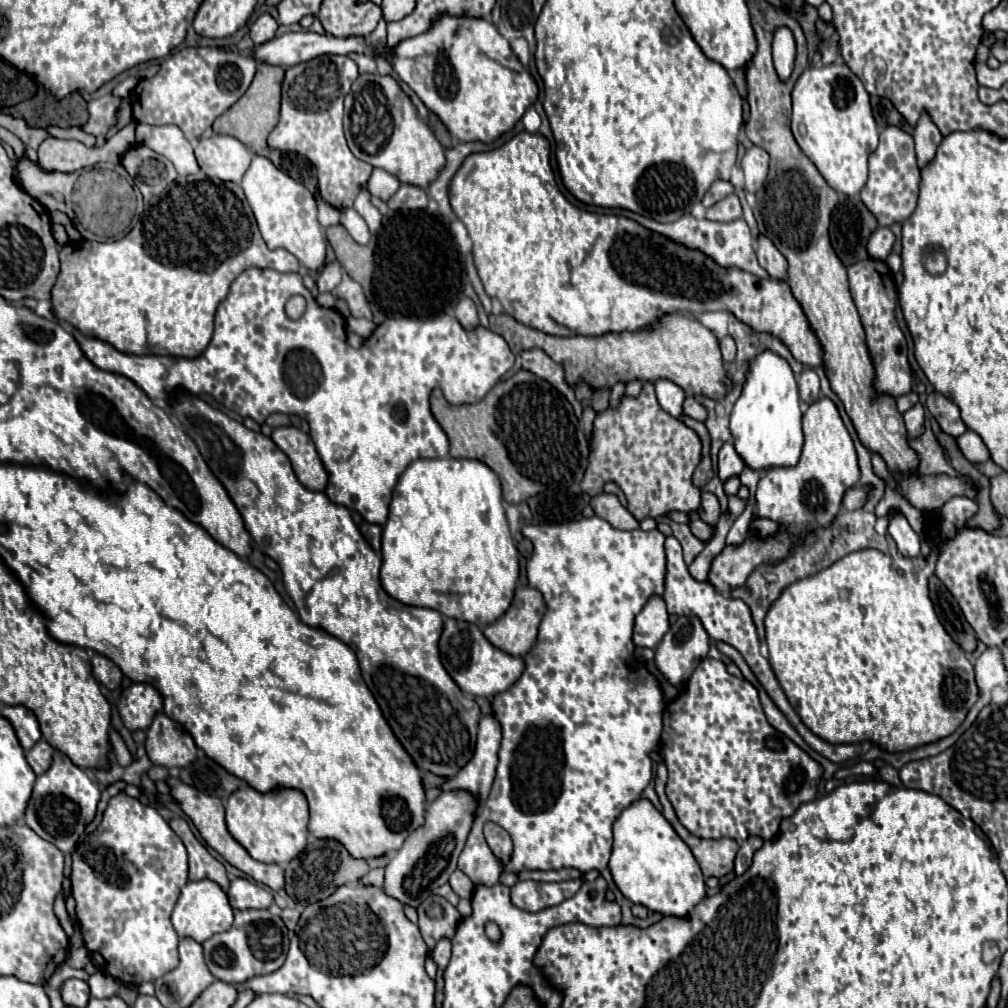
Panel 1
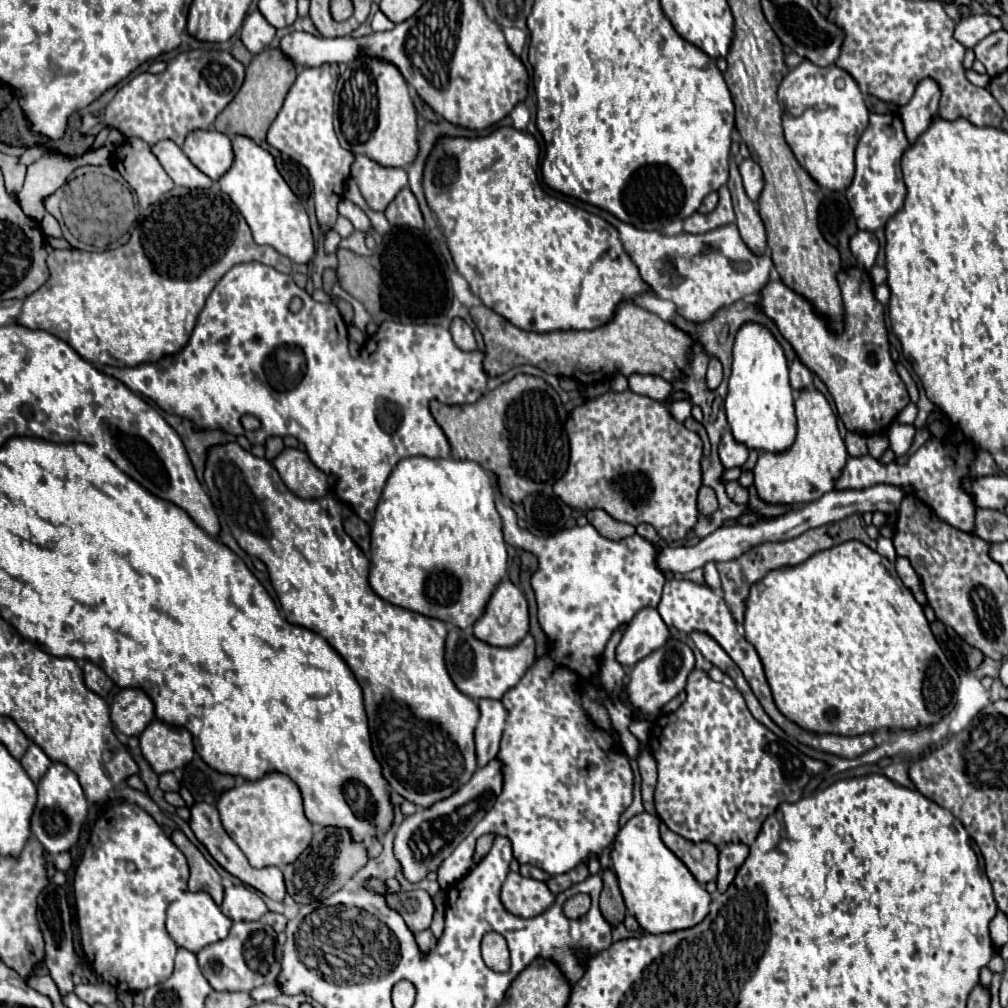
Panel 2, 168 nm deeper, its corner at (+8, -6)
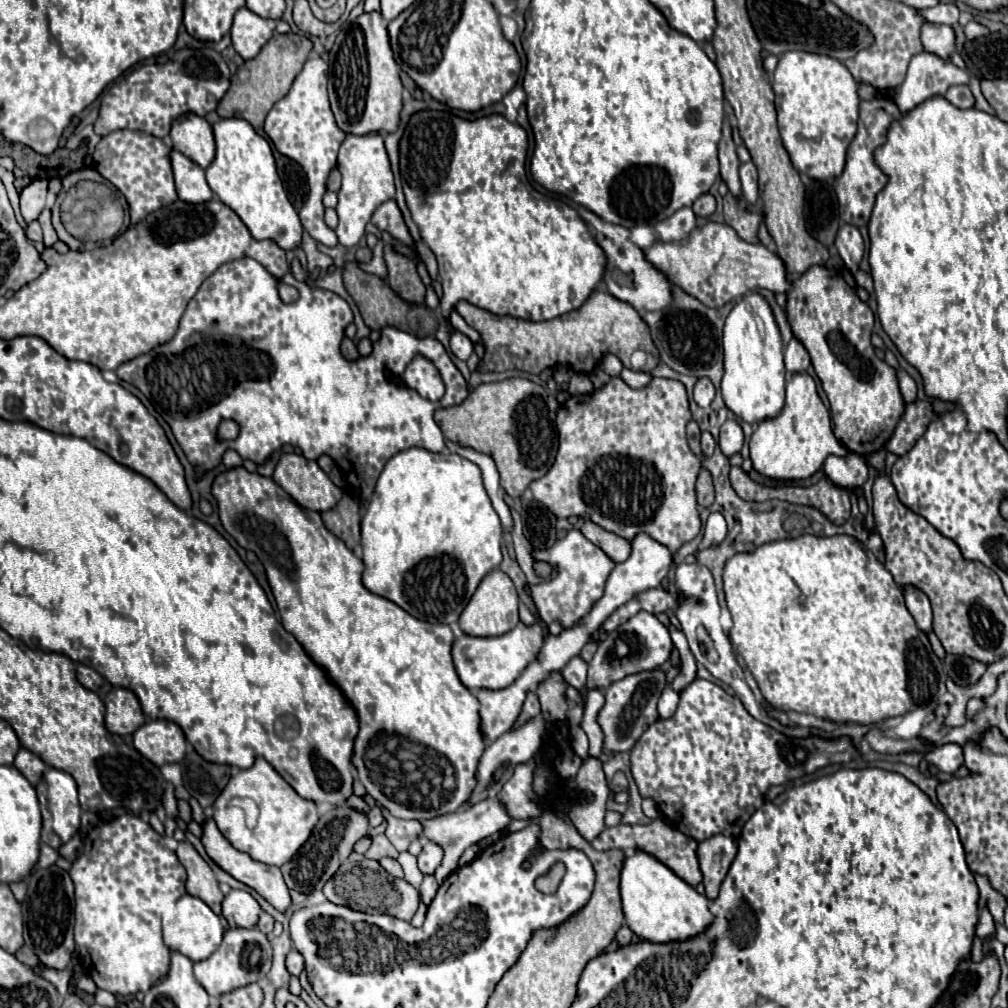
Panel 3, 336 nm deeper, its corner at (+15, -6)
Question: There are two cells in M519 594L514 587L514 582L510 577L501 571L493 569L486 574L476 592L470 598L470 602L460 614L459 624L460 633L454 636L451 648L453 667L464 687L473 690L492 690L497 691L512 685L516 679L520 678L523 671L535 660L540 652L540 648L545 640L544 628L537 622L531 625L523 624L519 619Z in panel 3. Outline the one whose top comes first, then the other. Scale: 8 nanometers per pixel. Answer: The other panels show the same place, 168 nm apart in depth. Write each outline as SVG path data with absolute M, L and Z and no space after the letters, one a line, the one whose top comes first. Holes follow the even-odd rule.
M493 569L486 574L476 592L470 598L470 602L460 614L459 624L460 633L471 635L474 637L497 637L512 631L519 619L519 594L514 587L514 582L510 577L501 571L501 569Z
M537 622L518 625L497 637L474 637L458 633L451 648L453 667L464 687L473 690L497 691L512 685L523 671L535 660L545 640L544 628Z

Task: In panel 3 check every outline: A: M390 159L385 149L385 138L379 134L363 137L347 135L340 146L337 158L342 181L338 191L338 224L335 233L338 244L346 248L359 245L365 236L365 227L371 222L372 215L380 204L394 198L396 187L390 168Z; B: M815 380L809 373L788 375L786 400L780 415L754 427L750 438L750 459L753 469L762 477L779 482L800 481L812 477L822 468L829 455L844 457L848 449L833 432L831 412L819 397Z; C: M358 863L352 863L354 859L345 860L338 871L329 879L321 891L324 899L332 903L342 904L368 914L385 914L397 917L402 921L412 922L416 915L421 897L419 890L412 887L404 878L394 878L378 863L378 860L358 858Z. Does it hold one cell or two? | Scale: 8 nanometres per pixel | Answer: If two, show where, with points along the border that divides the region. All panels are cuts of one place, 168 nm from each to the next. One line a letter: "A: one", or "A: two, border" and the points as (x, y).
A: one
B: one
C: one

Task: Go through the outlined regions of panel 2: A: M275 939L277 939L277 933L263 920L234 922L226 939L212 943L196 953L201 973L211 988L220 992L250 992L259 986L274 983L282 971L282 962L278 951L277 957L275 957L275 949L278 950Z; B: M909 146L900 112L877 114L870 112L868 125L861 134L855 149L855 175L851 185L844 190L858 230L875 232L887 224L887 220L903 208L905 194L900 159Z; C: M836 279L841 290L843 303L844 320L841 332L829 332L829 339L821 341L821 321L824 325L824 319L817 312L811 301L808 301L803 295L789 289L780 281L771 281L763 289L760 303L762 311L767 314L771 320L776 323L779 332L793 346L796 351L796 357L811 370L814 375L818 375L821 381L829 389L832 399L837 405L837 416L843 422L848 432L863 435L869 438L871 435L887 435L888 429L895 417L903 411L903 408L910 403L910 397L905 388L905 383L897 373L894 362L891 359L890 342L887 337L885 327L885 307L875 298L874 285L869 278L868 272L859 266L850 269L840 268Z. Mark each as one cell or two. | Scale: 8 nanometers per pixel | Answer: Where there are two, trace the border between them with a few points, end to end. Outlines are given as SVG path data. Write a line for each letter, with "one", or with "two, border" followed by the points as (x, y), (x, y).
A: one
B: one
C: one

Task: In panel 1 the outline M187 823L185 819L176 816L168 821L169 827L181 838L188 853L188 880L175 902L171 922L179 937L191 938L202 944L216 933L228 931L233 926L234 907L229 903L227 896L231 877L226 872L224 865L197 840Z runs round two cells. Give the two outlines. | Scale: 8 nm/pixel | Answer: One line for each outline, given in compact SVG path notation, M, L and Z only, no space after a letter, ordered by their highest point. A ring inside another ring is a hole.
M176 816L168 821L169 827L181 838L187 849L188 880L211 879L227 892L231 877L226 872L226 868L197 840L187 823L185 819Z
M211 879L187 880L181 895L175 902L171 922L179 937L191 938L202 944L216 933L228 931L234 923L234 907L229 903L227 892Z

